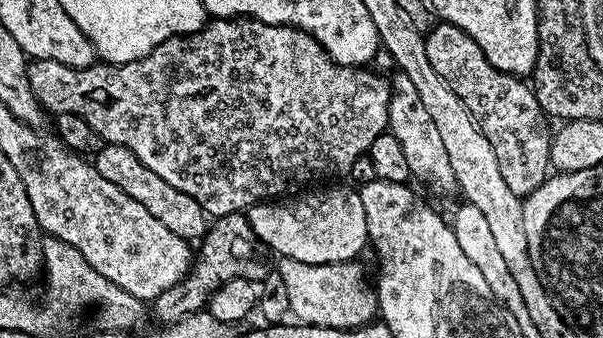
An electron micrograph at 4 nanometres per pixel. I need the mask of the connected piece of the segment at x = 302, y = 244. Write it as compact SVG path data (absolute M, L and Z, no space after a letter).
M325 185L322 191L254 203L248 208L247 216L255 240L266 248L269 246L268 250L281 259L304 263L347 263L356 260L357 254L369 243L361 192L352 186L337 186L341 185Z

